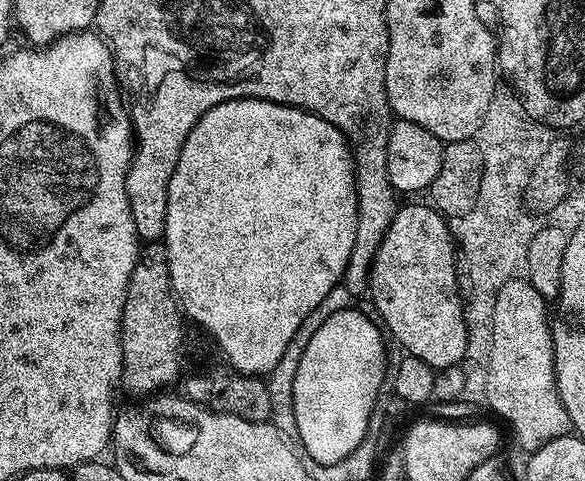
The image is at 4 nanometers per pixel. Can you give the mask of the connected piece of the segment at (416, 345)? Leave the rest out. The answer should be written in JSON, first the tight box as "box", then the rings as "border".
{"box":[369,205,467,369],"border":[[[405,205],[397,210],[379,251],[375,251],[373,266],[369,272],[369,291],[371,305],[378,309],[380,324],[384,332],[397,342],[408,356],[423,359],[434,369],[460,365],[467,351],[467,331],[465,330],[464,311],[457,289],[457,264],[455,256],[454,230],[450,222],[437,212],[433,205]]]}

